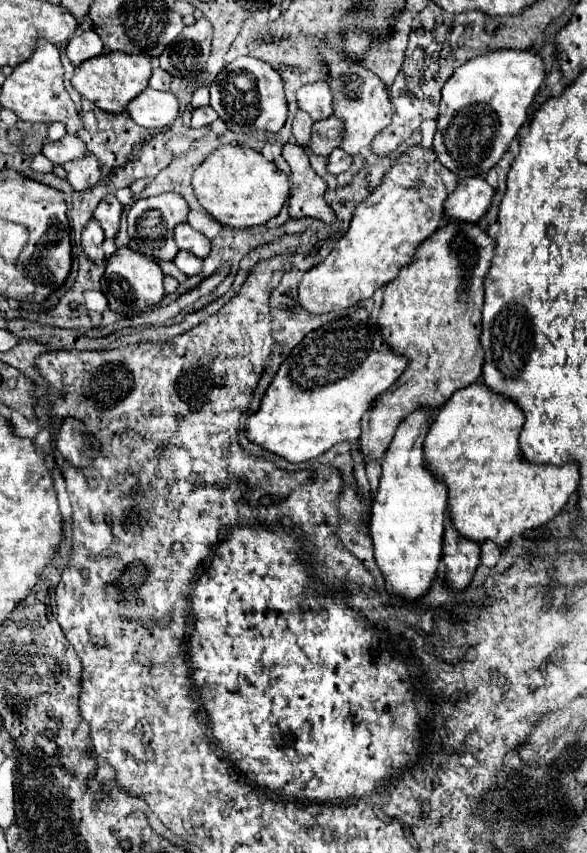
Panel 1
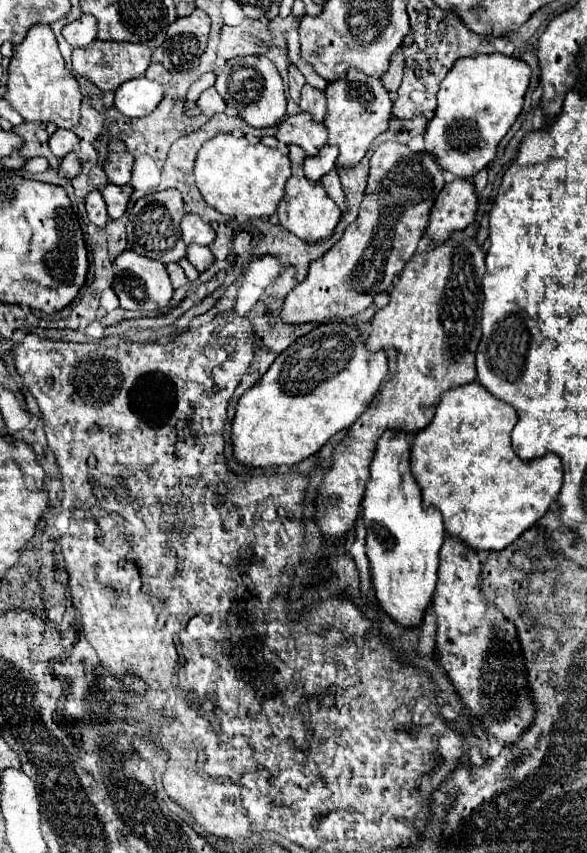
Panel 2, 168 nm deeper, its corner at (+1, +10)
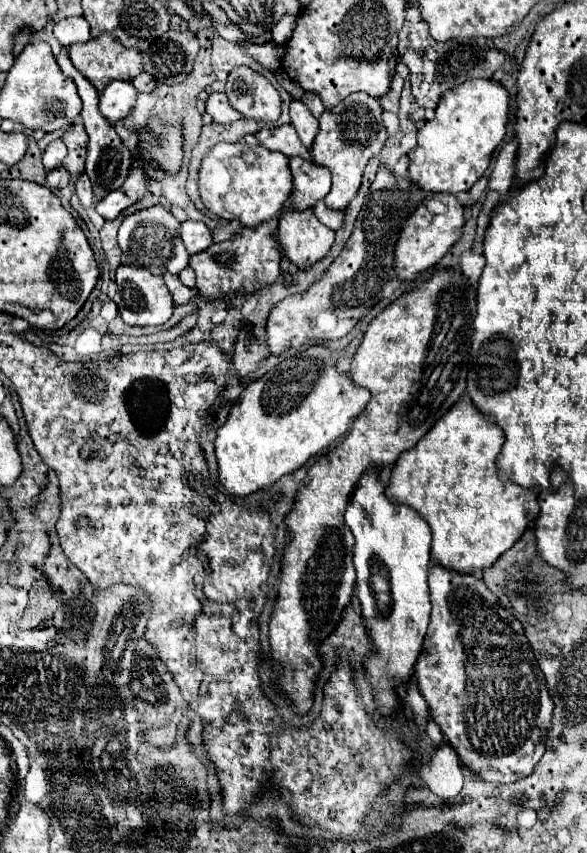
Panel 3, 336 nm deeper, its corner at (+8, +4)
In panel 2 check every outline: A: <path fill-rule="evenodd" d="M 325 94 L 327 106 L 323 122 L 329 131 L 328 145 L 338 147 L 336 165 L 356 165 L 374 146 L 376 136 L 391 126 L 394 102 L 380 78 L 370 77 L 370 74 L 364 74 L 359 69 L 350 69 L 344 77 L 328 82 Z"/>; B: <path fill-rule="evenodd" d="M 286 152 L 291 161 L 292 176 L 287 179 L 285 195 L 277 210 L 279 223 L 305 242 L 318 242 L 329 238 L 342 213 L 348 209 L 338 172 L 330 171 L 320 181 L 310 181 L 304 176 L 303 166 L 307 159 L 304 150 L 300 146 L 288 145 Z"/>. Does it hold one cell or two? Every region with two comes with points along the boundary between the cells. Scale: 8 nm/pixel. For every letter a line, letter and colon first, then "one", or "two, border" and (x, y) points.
A: one
B: two, border (320, 180), (320, 184), (325, 192), (335, 202), (341, 213)

